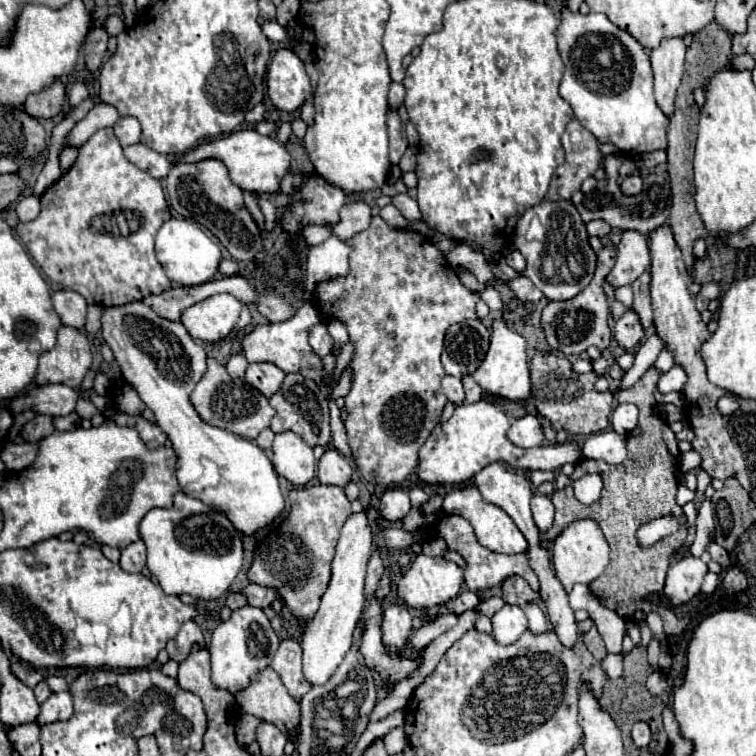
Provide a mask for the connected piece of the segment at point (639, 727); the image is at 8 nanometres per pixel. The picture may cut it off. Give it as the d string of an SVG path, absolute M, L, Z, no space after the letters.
M636 723L632 729L632 741L636 747L644 747L648 743L648 735L646 735L646 723Z

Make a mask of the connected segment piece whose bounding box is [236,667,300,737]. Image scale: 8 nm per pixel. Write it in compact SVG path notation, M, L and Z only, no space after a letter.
M270 667L260 671L246 691L236 695L236 707L240 713L276 725L286 737L292 737L300 723L300 703L286 691L278 673Z

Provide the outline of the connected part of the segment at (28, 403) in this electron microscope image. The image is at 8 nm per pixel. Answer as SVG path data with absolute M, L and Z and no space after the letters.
M42 385L14 399L10 407L12 413L32 407L42 415L60 417L60 415L70 415L76 407L76 401L78 401L78 393L66 385Z

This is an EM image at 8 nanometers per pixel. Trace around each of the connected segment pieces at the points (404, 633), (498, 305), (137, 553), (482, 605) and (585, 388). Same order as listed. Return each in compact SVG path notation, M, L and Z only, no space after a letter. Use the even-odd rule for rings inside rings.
M402 601L390 603L384 609L382 631L384 631L384 643L390 651L400 651L406 647L412 635L412 613Z
M488 287L484 293L480 293L480 297L486 301L486 305L490 307L490 311L500 311L502 309L502 301L498 291L494 291L492 287Z
M142 539L130 543L120 557L120 567L130 573L140 573L146 565L146 545Z
M493 596L485 599L485 601L481 601L475 607L475 609L479 612L480 615L491 617L494 615L494 613L496 613L496 611L499 611L504 604L505 602L501 597Z
M538 353L530 361L530 379L532 401L536 409L552 423L554 429L566 429L568 433L594 433L600 431L600 411L612 411L612 393L598 393L594 389L594 383L598 379L596 371L576 375L570 361L564 357L556 357L552 353Z

